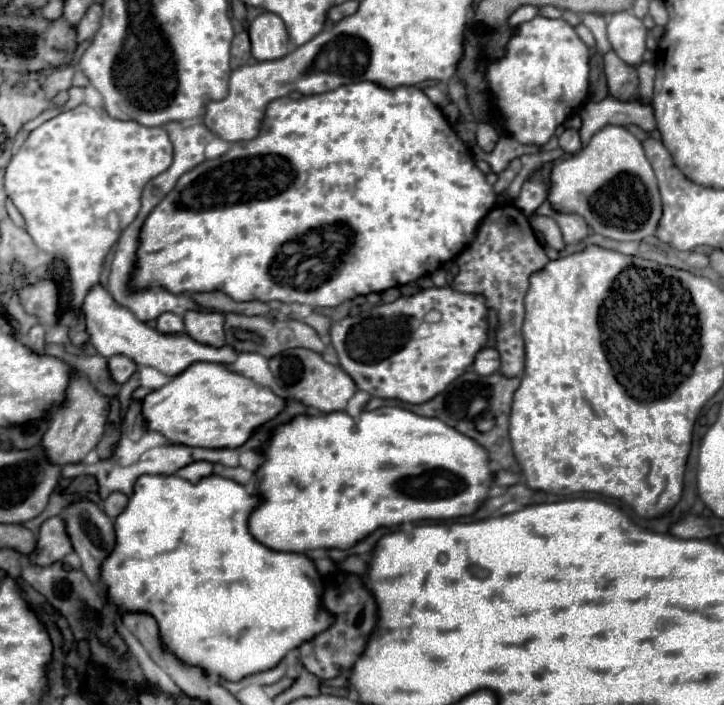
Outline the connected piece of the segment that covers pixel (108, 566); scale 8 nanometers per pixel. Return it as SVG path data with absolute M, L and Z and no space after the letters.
M171 474L171 476L141 476L135 484L135 492L129 498L127 508L117 516L117 522L115 522L117 546L101 566L101 582L107 586L109 606L115 608L117 616L121 616L125 612L149 612L149 614L153 614L159 622L163 644L169 646L169 650L181 662L185 662L189 666L201 666L207 674L219 674L227 680L231 680L231 682L237 682L237 680L241 680L249 674L255 674L255 672L275 668L287 652L299 648L303 642L311 640L315 634L327 630L327 626L331 626L331 622L335 620L335 618L331 618L331 614L327 614L327 610L323 610L323 606L319 606L319 602L321 602L319 582L317 582L319 572L315 568L315 562L307 554L275 552L275 550L263 546L261 542L257 542L251 536L247 522L249 522L251 512L257 508L257 504L259 504L257 494L249 494L245 490L245 486L237 484L235 480L215 476L215 474L201 478L197 484L193 484L193 482L189 482L181 476L175 476L175 474Z

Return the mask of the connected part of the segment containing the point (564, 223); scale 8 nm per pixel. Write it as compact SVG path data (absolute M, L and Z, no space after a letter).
M548 201L541 204L535 214L551 215L553 220L559 224L559 228L563 232L563 240L567 244L577 244L579 240L583 240L589 234L589 226L587 226L587 222L583 222L583 218L579 218L579 214L559 214L550 208Z

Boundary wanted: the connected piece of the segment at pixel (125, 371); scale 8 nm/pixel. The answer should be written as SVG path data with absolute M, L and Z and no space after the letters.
M111 356L109 370L111 370L111 376L115 382L125 384L133 376L133 372L137 370L137 364L127 356Z

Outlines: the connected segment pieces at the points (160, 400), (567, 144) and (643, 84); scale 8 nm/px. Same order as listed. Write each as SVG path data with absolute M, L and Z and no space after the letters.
M215 362L191 364L183 374L143 400L143 416L149 430L161 432L175 444L203 448L239 448L283 408L285 398L277 396L271 388Z
M567 128L561 136L559 136L559 146L569 152L569 154L575 154L581 150L581 138L579 138L579 132L573 130L573 128Z
M643 62L639 68L639 90L637 90L637 98L643 98L643 102L651 102L651 94L653 94L653 80L655 80L655 66L653 62Z

